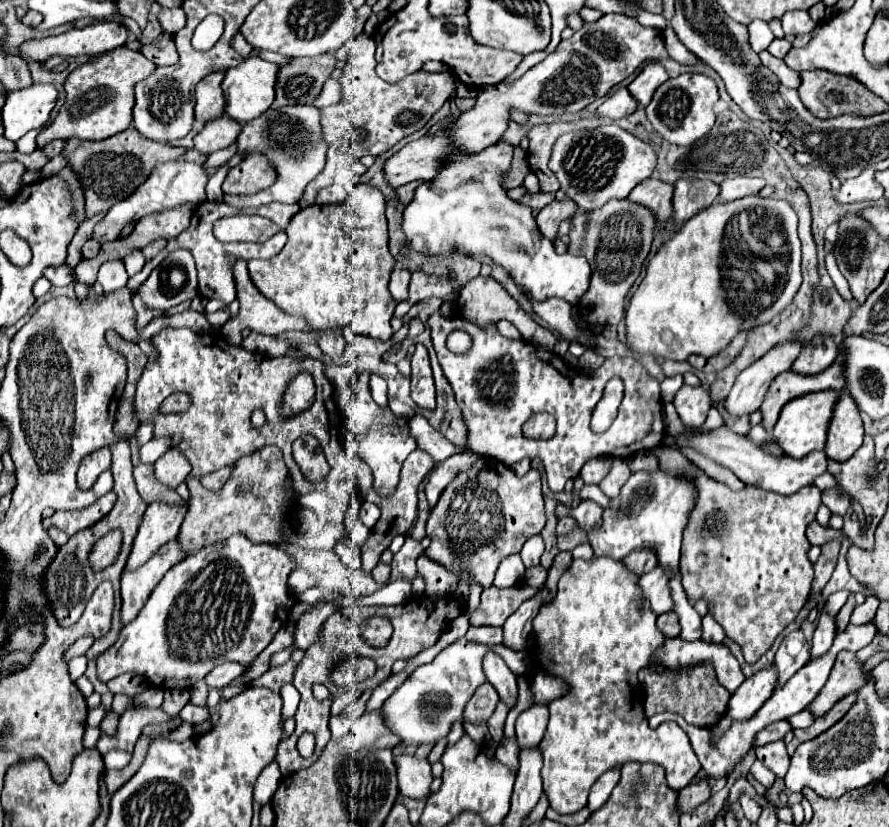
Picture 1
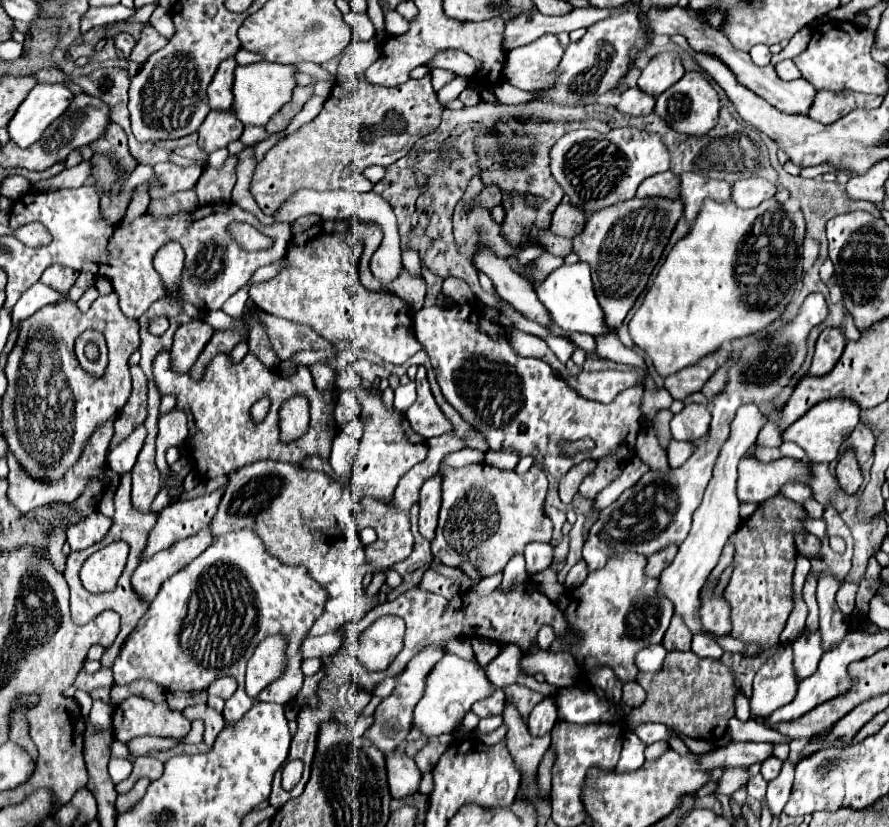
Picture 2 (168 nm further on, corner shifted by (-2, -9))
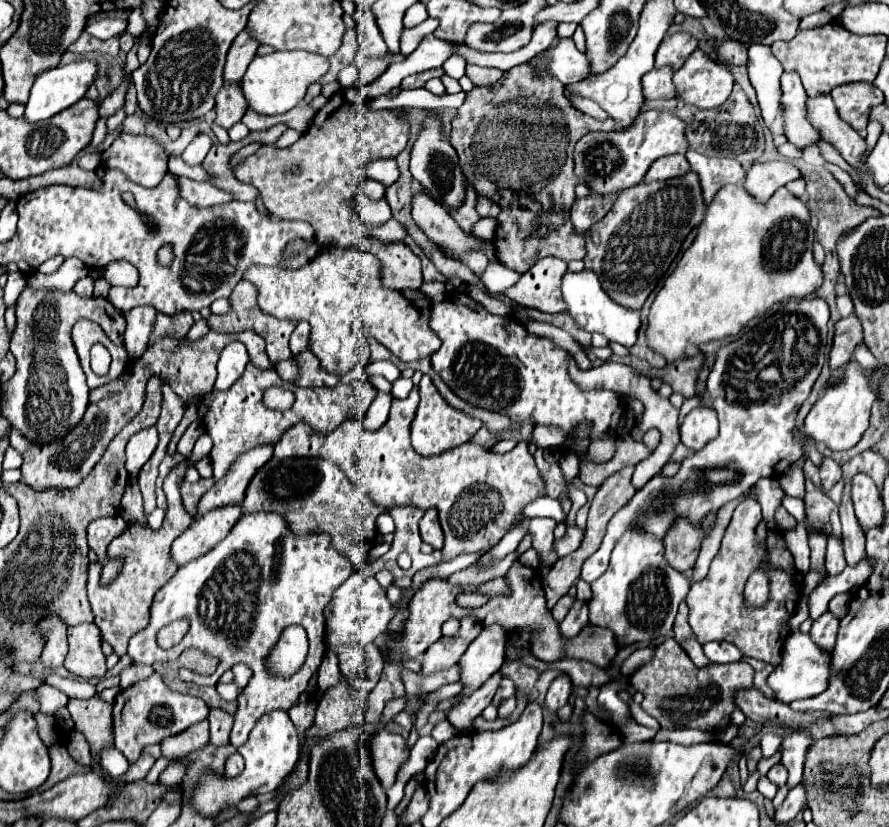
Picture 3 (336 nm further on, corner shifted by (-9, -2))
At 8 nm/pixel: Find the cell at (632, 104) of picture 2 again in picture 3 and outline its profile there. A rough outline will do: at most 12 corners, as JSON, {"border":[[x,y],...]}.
{"border":[[653,69],[643,77],[647,99],[675,95],[673,69]]}

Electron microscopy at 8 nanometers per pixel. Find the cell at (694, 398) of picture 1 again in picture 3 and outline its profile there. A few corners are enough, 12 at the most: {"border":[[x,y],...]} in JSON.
{"border":[[693,409],[681,425],[681,443],[703,449],[719,431],[717,413]]}

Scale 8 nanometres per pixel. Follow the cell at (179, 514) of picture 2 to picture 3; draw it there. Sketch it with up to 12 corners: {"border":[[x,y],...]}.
{"border":[[273,445],[241,453],[199,501],[199,515],[243,501]]}

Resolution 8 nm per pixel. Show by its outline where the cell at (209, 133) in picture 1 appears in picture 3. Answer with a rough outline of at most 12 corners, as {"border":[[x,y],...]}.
{"border":[[241,83],[219,89],[215,123],[229,129],[247,111]]}

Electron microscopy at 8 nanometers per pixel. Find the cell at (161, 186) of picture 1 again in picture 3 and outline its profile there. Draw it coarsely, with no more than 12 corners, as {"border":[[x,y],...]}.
{"border":[[201,133],[183,151],[189,165],[203,163],[211,139]]}

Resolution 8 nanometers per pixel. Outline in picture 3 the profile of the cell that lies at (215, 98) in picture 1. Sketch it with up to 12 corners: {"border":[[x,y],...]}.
{"border":[[243,29],[233,41],[223,79],[243,79],[259,43]]}

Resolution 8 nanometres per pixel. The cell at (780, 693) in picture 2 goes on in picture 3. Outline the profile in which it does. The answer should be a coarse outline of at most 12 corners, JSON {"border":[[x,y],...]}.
{"border":[[795,631],[767,683],[781,703],[823,693],[831,653]]}

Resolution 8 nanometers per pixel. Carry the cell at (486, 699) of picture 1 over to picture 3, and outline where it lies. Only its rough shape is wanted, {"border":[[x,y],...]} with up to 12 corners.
{"border":[[509,677],[501,681],[493,705],[515,695],[515,683]]}

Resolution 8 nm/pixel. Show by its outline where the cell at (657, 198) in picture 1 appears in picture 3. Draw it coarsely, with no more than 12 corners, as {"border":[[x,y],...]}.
{"border":[[685,155],[657,159],[645,179],[673,179],[689,171]]}

